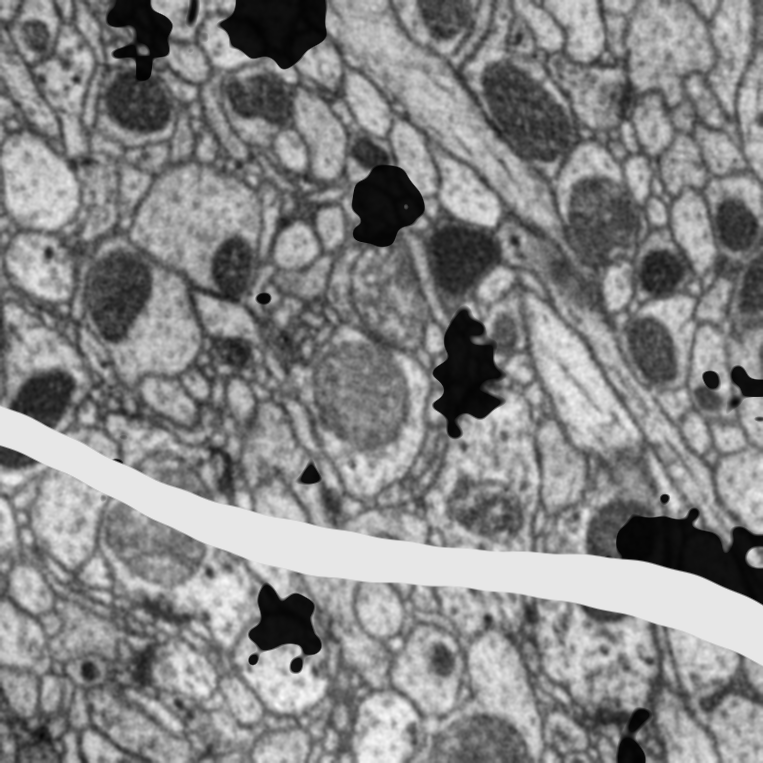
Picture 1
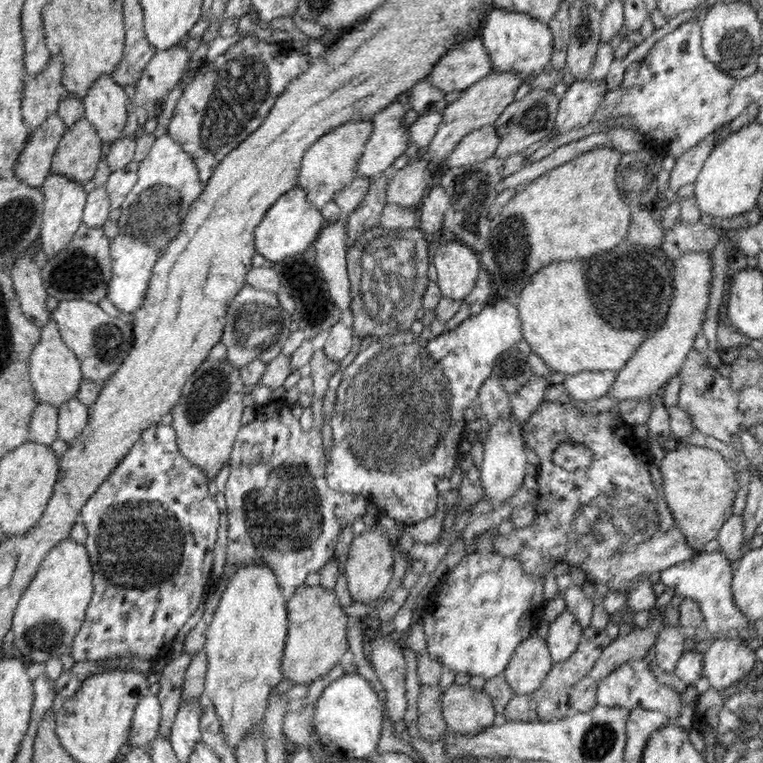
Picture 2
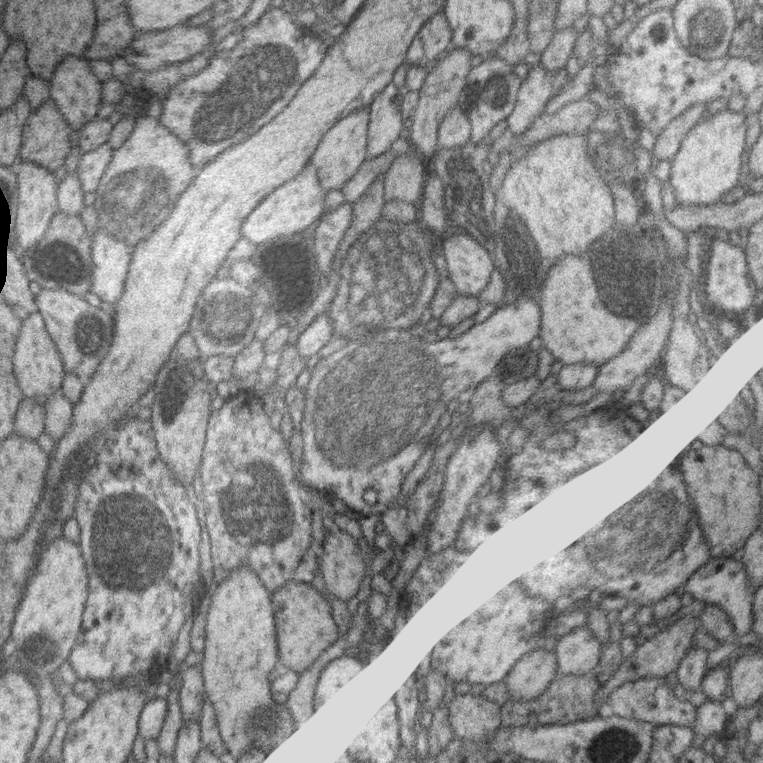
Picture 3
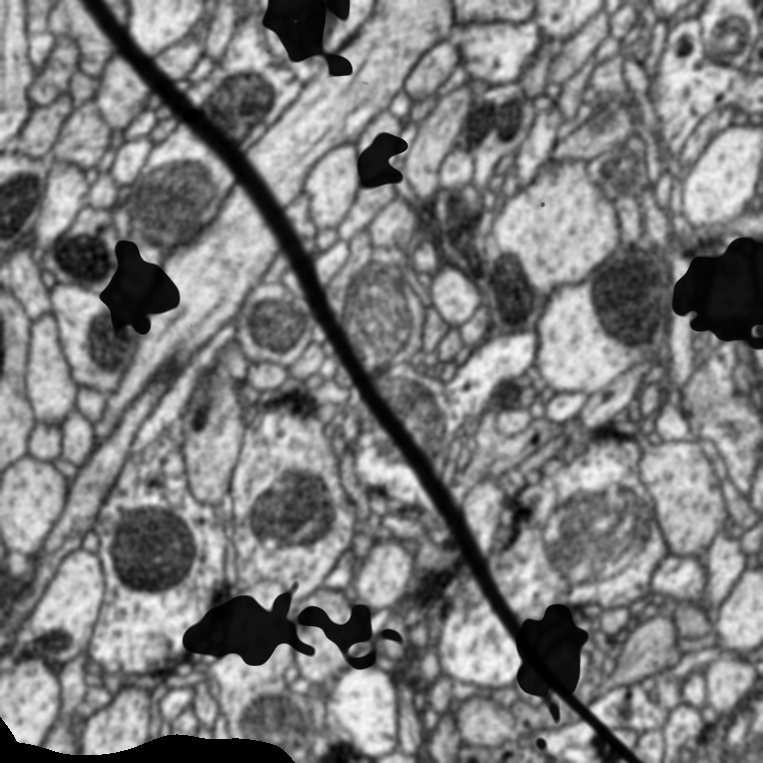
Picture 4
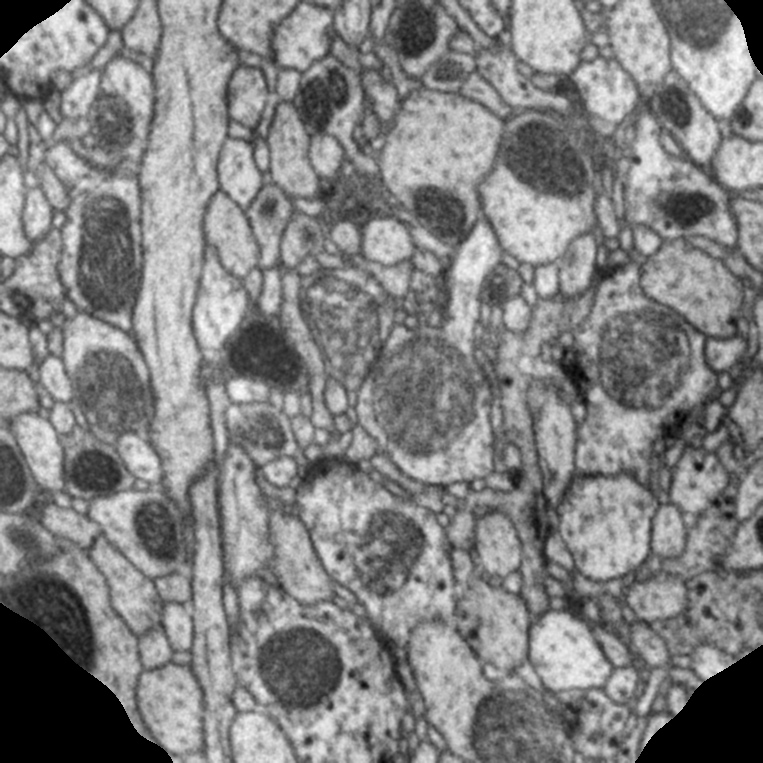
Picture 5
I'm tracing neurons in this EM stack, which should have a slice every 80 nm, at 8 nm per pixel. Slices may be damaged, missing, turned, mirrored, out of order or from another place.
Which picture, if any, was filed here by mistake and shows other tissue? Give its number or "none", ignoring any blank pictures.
none

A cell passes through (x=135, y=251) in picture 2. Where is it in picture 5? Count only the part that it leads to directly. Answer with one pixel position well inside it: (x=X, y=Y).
(x=139, y=456)

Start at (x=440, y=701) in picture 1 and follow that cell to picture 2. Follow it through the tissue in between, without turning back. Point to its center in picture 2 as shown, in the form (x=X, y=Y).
(x=318, y=625)

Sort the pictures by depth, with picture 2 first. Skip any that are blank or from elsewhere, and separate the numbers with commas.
2, 3, 4, 5, 1

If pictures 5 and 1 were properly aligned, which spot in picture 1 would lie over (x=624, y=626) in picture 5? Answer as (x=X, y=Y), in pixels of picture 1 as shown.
(x=328, y=750)

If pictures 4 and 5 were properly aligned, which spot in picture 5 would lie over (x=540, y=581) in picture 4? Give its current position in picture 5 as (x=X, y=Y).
(x=624, y=421)

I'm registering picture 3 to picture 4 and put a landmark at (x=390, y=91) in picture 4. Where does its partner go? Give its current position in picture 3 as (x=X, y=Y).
(x=397, y=62)

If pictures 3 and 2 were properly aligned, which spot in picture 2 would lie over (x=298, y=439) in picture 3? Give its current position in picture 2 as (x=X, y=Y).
(x=332, y=442)

